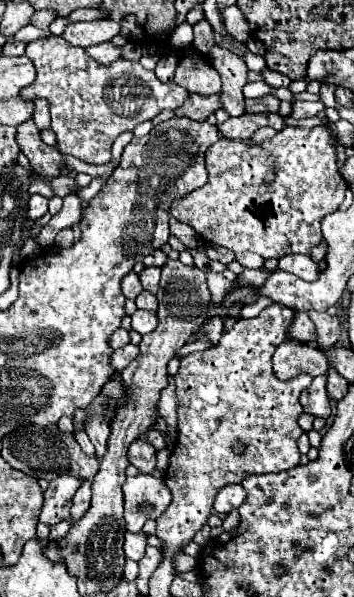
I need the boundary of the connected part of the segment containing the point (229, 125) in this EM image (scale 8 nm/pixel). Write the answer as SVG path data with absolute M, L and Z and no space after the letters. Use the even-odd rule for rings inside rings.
M266 113L266 115L240 115L230 117L226 123L220 125L220 131L228 139L244 139L250 137L260 127L274 127L276 131L284 129L284 119L278 113Z

